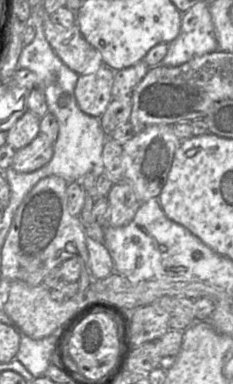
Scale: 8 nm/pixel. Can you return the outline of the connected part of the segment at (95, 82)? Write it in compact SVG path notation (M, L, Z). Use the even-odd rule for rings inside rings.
M103 65L94 73L80 75L75 86L75 98L86 114L100 118L112 101L115 71Z

